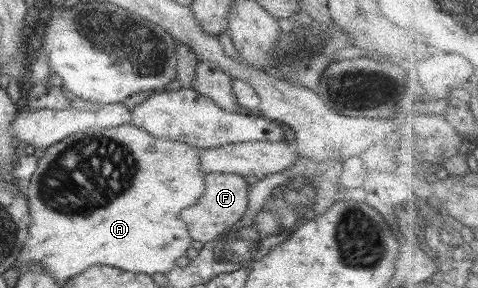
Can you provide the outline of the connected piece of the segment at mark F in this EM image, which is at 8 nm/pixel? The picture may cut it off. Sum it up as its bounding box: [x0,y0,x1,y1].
[182,172,249,246]

